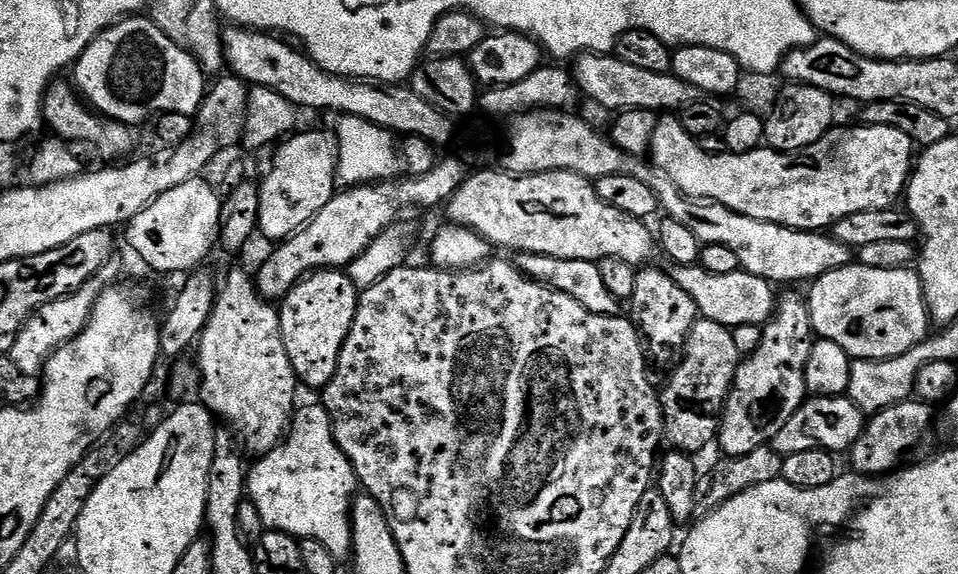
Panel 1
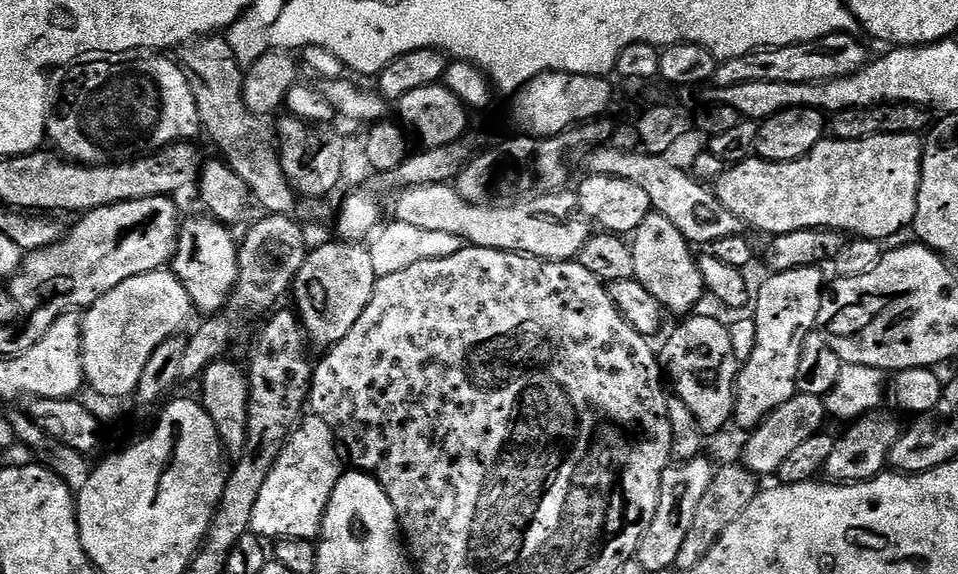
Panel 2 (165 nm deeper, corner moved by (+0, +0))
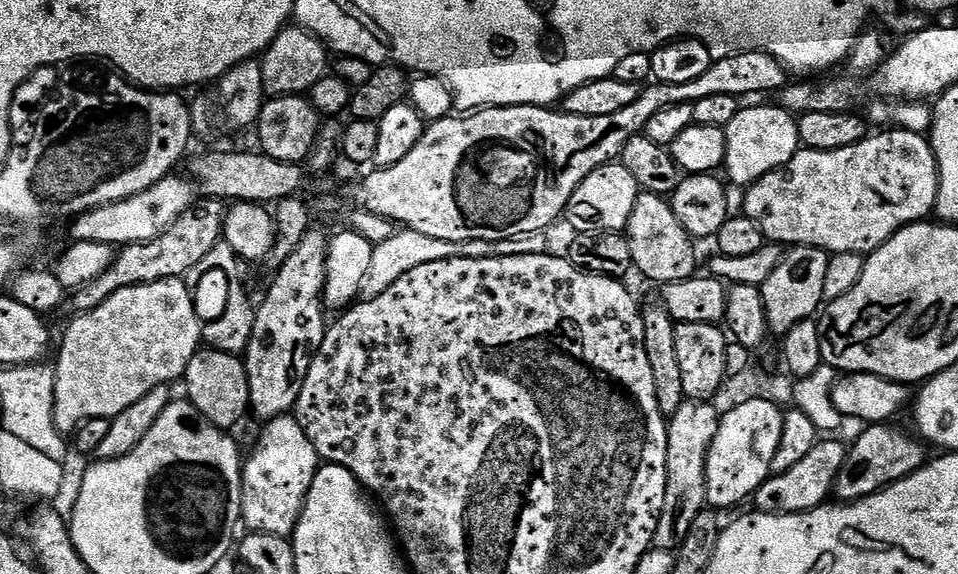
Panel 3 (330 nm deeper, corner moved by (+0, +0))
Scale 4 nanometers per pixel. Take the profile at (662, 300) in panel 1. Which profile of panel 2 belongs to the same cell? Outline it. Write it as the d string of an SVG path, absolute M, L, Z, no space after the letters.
M655 210L649 212L642 222L642 226L636 228L630 243L634 254L634 279L642 286L646 286L646 290L650 290L650 294L654 294L654 298L658 298L661 305L667 306L669 309L672 307L676 312L684 312L680 314L688 314L695 309L692 307L700 299L705 299L706 289L702 282L702 270L697 253L692 253L693 245L684 237L682 230L678 230L678 226L674 226L674 222L670 222L670 218L666 218L661 212Z

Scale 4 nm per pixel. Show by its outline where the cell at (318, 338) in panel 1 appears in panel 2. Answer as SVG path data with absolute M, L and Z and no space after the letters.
M335 242L314 247L307 253L304 265L297 274L294 283L296 292L295 311L305 333L313 345L320 350L334 347L346 334L358 318L362 318L362 310L370 302L377 282L374 262L370 258L368 248L360 242Z

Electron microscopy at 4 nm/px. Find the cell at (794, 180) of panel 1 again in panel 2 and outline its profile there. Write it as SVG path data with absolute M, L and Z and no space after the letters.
M890 134L889 136L871 136L865 140L837 140L835 138L825 138L819 140L814 146L814 150L807 152L802 158L791 160L790 162L774 162L773 160L761 160L759 158L749 158L740 164L725 167L724 171L714 180L714 191L716 197L745 225L757 228L760 232L768 232L769 237L790 234L794 230L806 230L807 228L838 228L845 233L856 238L865 240L887 241L887 236L896 236L903 228L912 228L912 219L916 216L918 206L918 186L922 178L922 162L924 161L924 140L919 135L910 134Z

